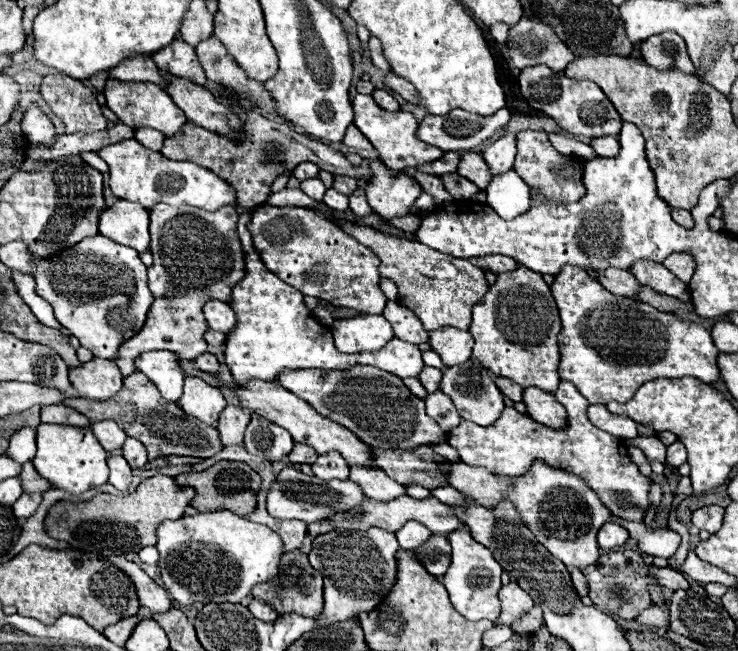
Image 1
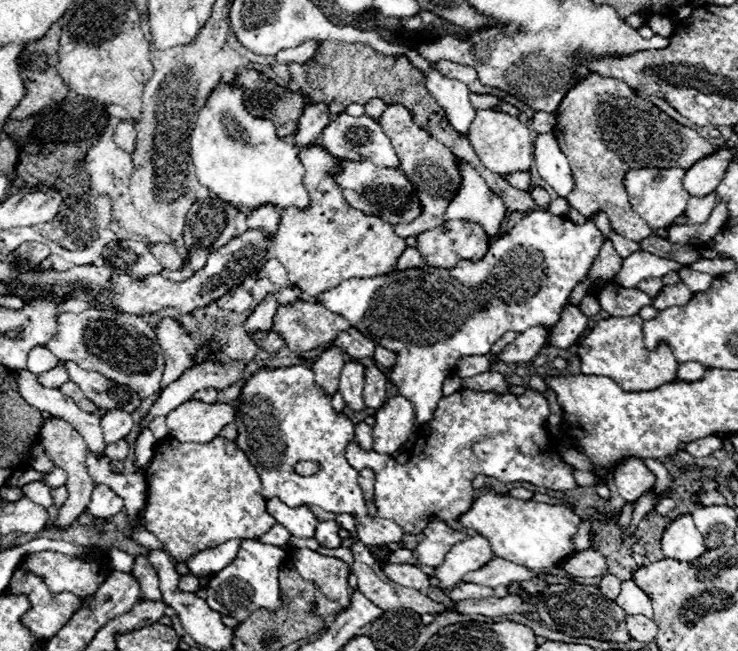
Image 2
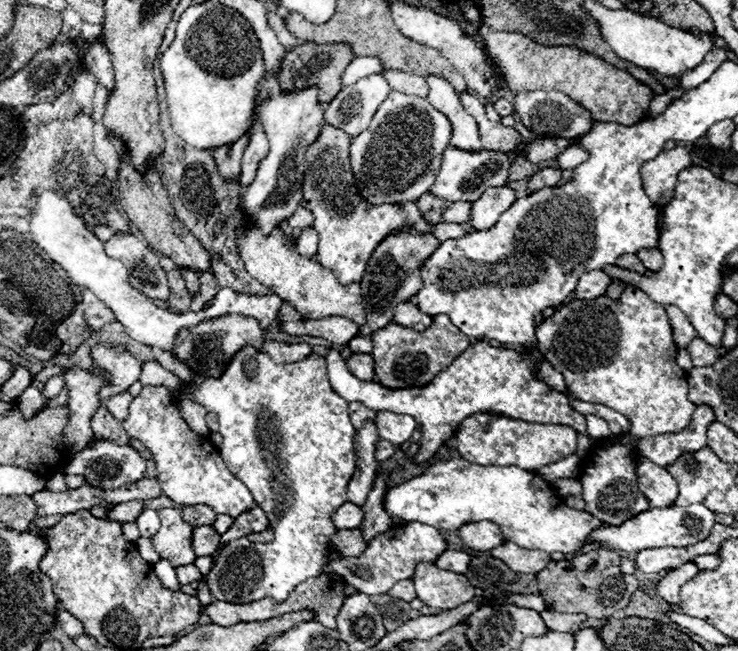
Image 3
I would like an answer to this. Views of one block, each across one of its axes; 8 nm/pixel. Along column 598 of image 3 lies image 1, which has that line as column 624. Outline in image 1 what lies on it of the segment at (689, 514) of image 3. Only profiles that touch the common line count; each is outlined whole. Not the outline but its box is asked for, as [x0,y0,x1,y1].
[598,522,630,548]

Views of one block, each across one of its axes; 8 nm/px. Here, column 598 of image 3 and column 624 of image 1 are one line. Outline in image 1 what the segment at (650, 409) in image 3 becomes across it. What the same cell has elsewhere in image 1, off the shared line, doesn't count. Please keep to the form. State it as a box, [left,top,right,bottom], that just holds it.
[550,266,720,406]

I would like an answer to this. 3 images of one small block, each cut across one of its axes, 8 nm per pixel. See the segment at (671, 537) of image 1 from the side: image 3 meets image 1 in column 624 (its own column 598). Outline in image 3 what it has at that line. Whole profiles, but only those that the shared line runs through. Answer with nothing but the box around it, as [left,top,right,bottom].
[384,458,602,554]

